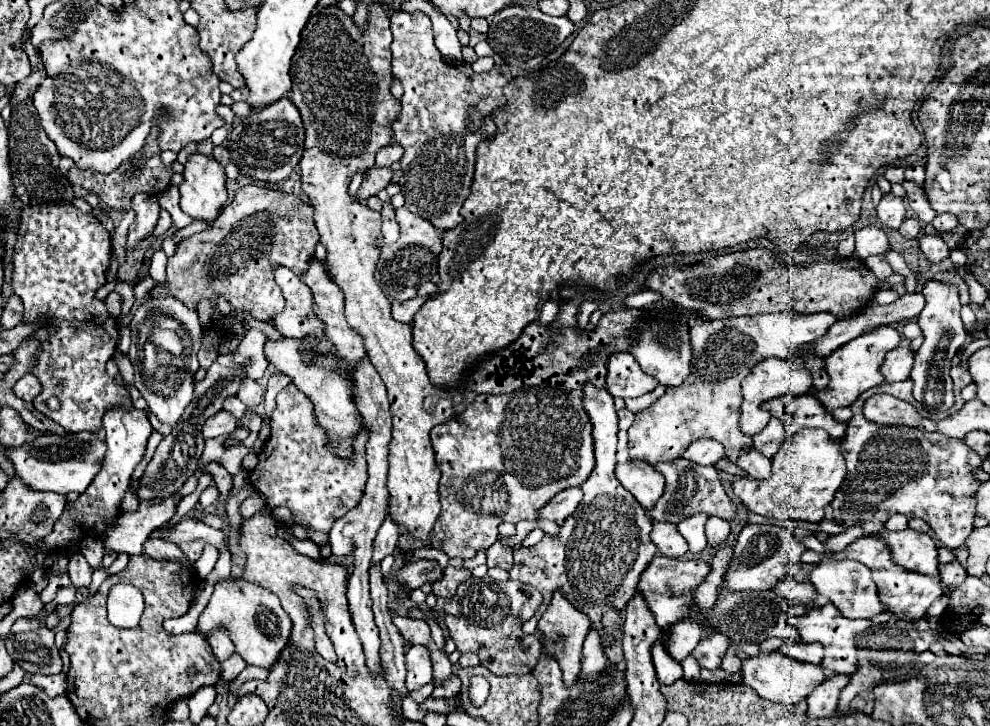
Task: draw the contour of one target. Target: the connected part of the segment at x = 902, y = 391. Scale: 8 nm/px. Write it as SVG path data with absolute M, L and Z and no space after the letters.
M905 379L903 383L899 383L899 385L889 385L889 387L891 387L889 391L893 391L893 393L891 393L893 397L907 399L907 401L911 401L911 403L917 403L917 401L913 399L913 381L911 381L911 379Z

